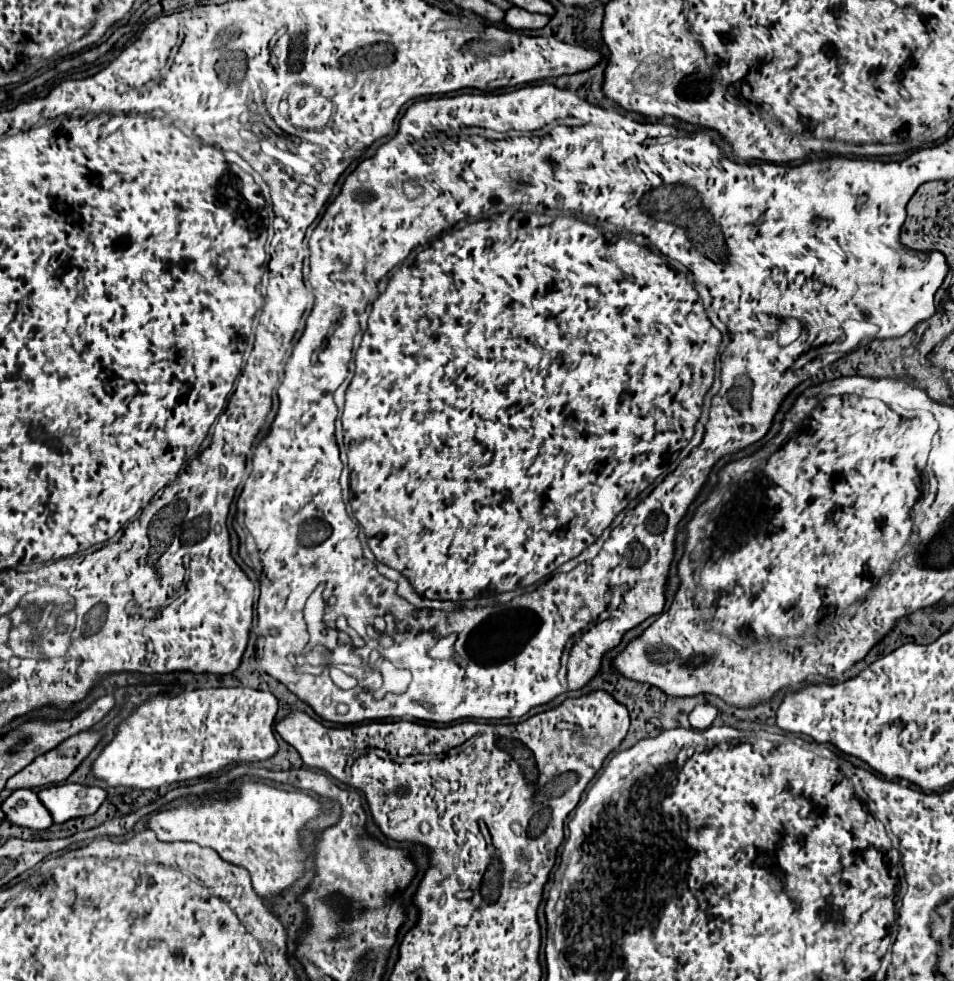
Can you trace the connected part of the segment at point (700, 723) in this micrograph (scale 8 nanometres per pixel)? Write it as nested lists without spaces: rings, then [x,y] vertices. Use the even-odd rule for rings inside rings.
[[[704,703],[704,705],[698,705],[692,713],[690,713],[690,725],[694,729],[706,729],[714,719],[716,719],[716,713],[718,709],[710,703]]]

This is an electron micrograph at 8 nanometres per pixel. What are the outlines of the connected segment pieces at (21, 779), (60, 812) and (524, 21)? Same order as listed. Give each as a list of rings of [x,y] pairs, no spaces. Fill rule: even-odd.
[[[80,733],[80,741],[64,741],[64,745],[54,747],[52,751],[36,757],[28,767],[12,775],[6,783],[6,789],[32,789],[50,783],[64,781],[80,763],[82,759],[94,749],[100,741],[100,733]]]
[[[62,783],[38,791],[38,799],[50,811],[54,823],[64,823],[74,817],[92,815],[106,799],[106,791],[100,787]]]
[[[512,7],[504,13],[504,25],[508,25],[514,31],[528,31],[528,29],[542,29],[548,23],[548,15],[540,15],[540,13],[528,13],[524,9]]]

